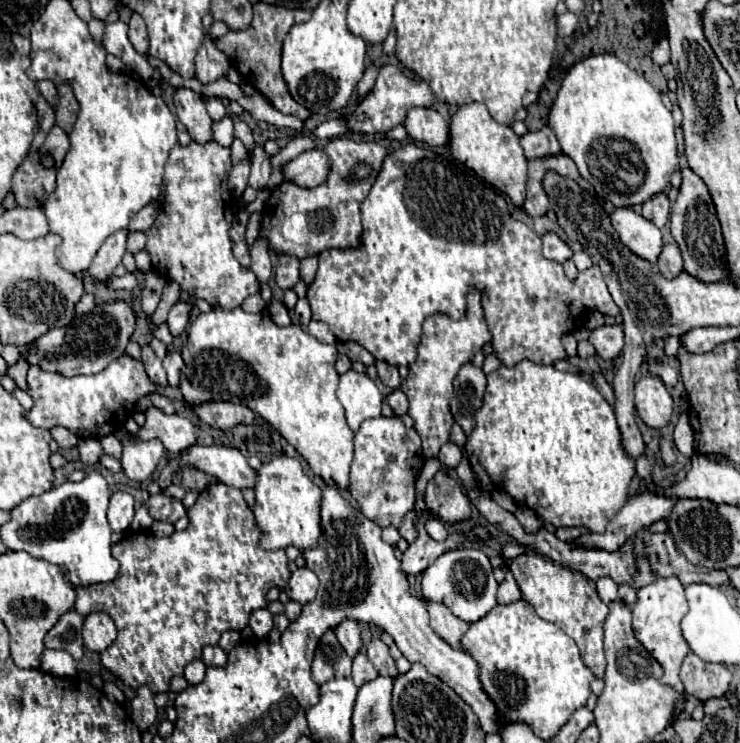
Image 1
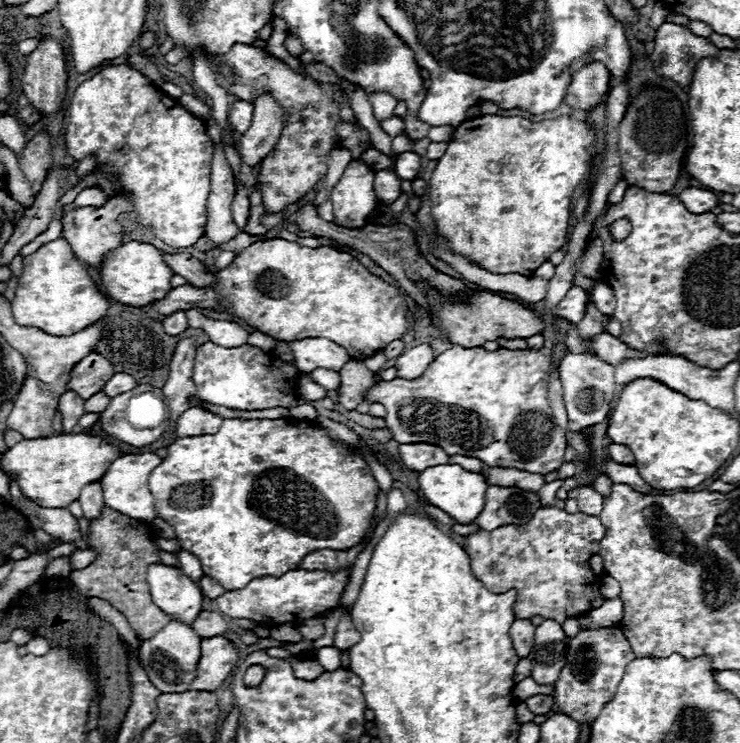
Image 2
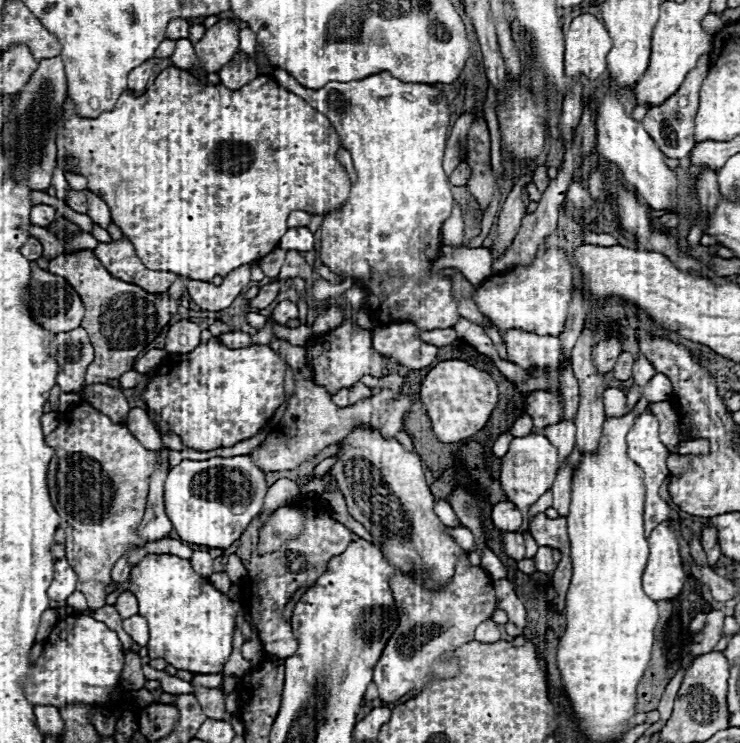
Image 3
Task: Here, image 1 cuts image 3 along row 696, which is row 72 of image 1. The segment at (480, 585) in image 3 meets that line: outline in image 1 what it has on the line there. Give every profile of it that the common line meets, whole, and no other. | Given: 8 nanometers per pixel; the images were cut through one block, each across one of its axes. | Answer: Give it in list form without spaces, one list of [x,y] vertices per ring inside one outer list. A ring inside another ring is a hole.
[[[386,64],[386,66],[380,68],[380,74],[378,74],[376,84],[370,90],[370,94],[348,116],[346,128],[352,134],[382,134],[382,132],[388,132],[394,126],[402,124],[404,116],[406,116],[406,112],[410,108],[414,108],[414,106],[430,106],[432,102],[434,102],[434,94],[432,94],[430,86],[424,80],[406,78],[406,74],[402,74],[400,66]]]

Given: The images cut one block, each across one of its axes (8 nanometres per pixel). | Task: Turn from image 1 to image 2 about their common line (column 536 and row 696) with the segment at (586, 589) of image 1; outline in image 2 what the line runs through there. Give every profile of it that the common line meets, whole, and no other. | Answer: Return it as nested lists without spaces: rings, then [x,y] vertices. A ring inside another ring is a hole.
[[[600,628],[600,630],[582,630],[576,638],[570,640],[570,652],[566,658],[566,666],[560,674],[560,680],[554,684],[554,704],[556,710],[576,718],[580,724],[590,724],[598,718],[604,704],[608,704],[618,684],[624,676],[626,664],[636,656],[622,634],[620,628]]]

